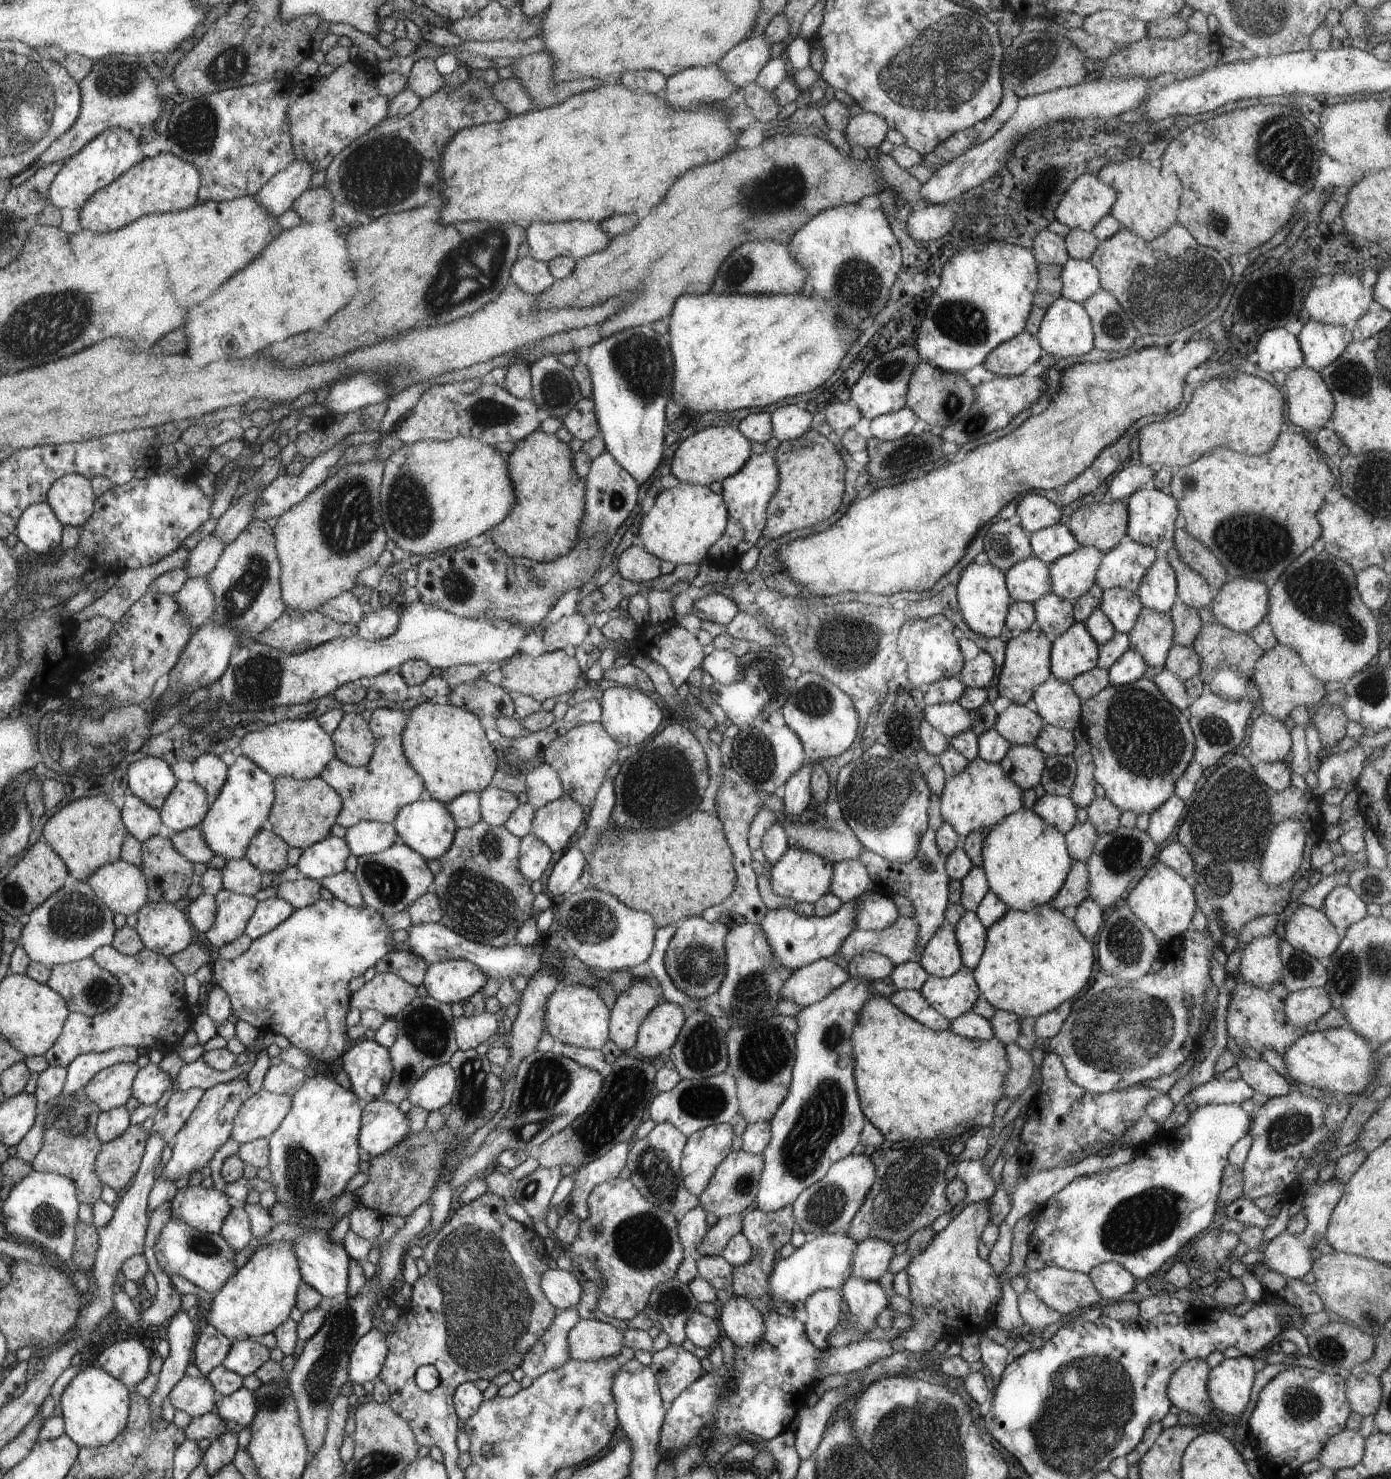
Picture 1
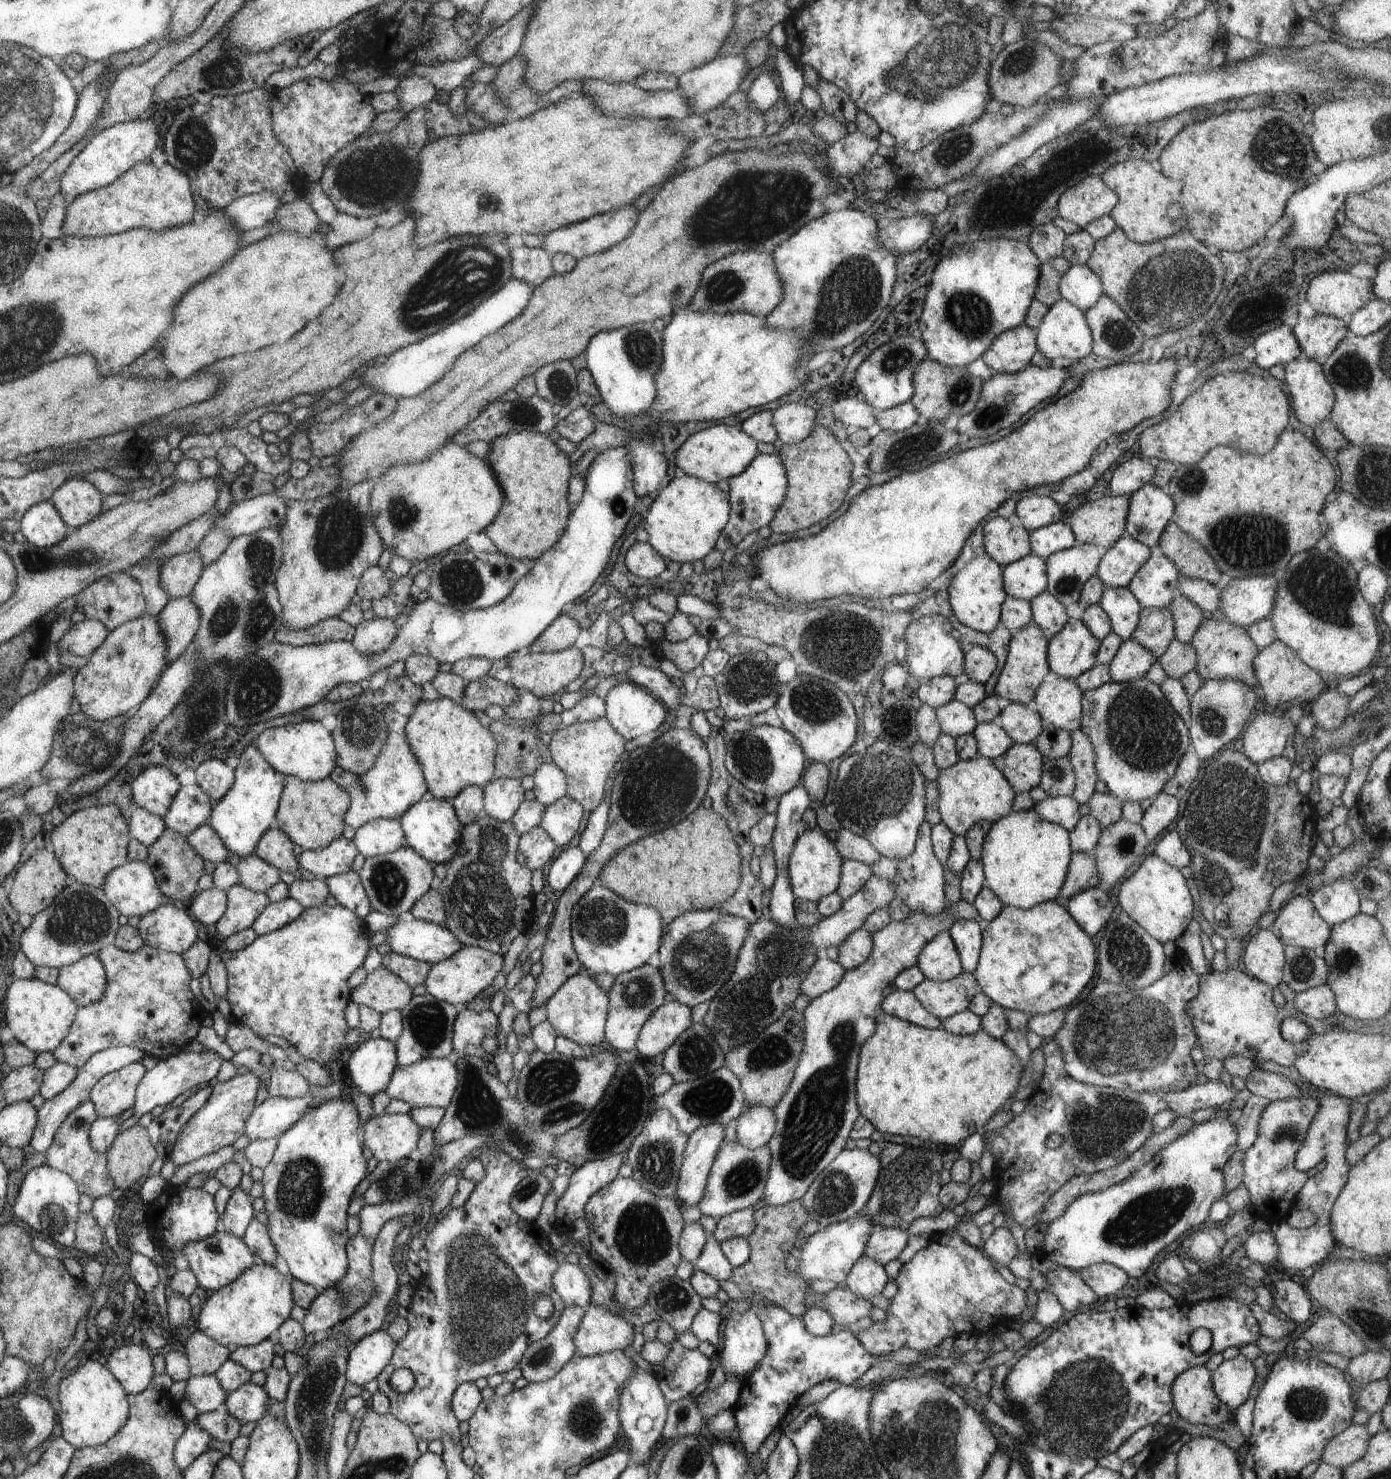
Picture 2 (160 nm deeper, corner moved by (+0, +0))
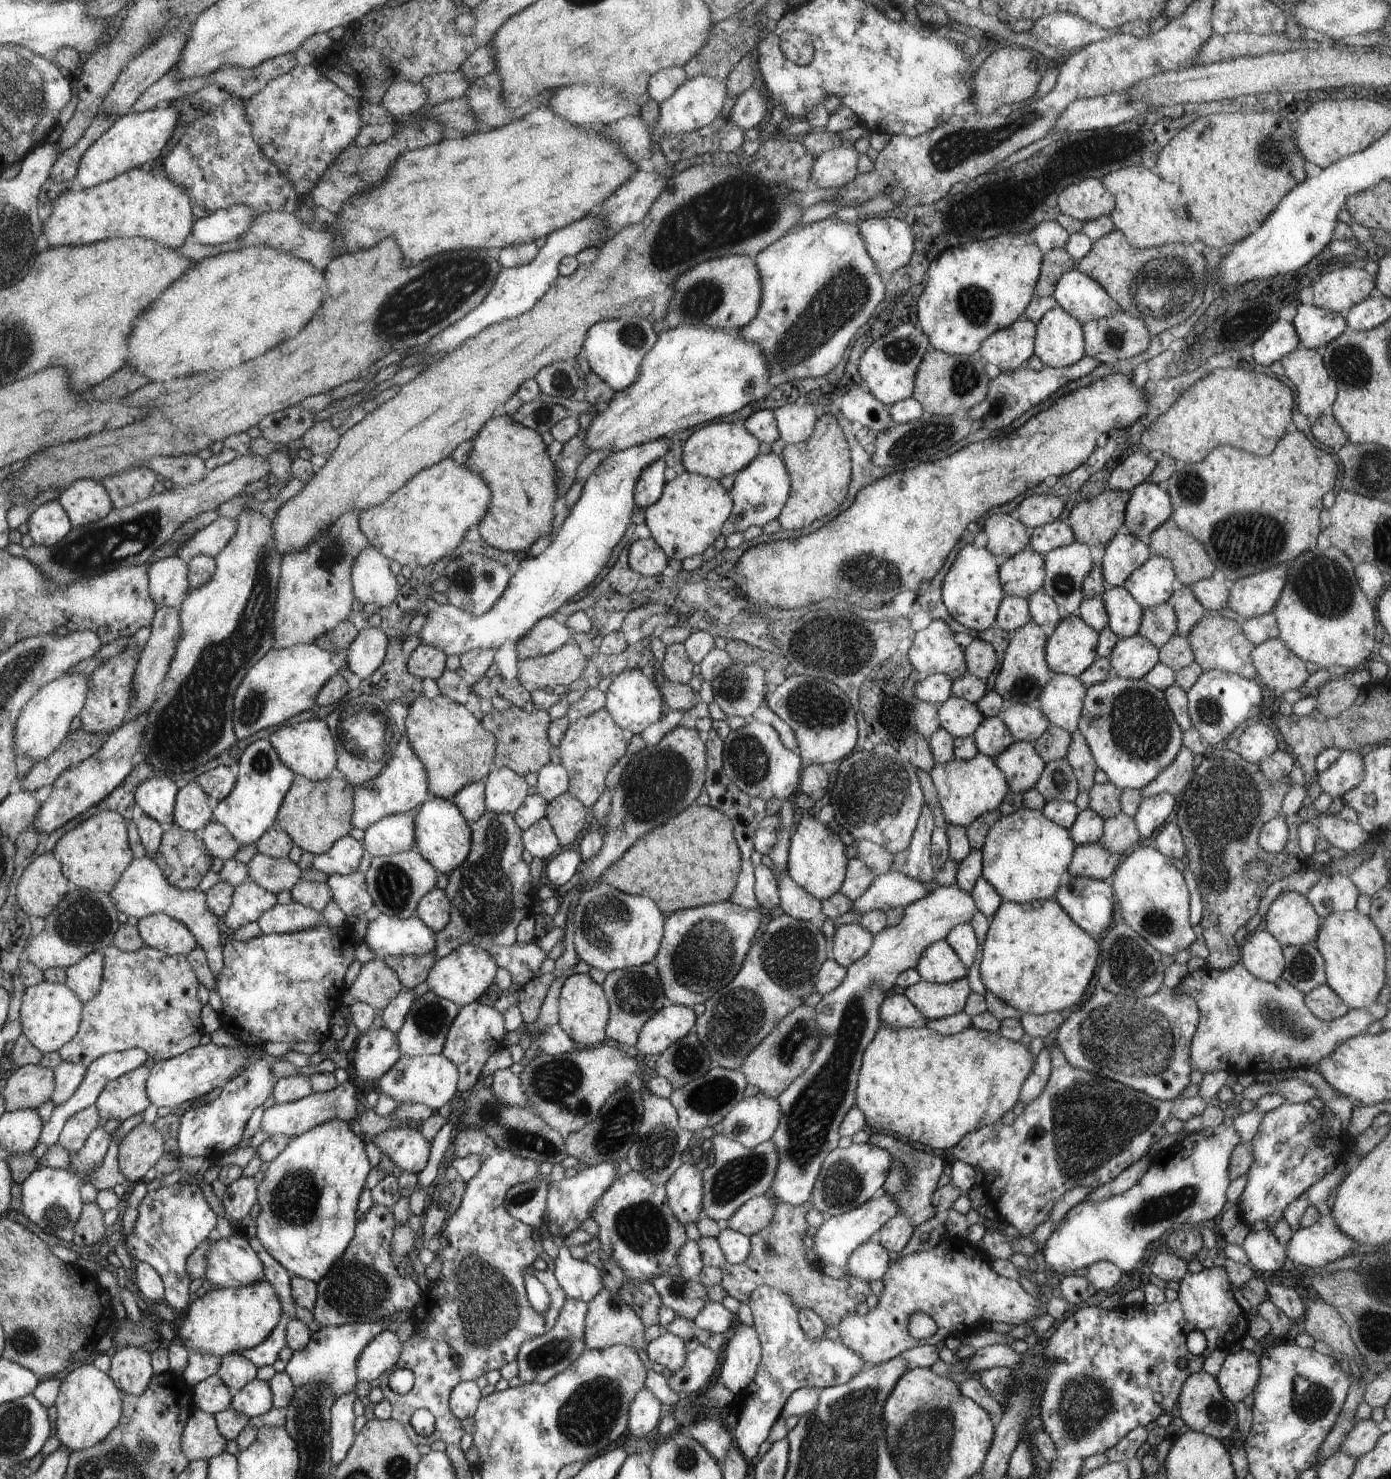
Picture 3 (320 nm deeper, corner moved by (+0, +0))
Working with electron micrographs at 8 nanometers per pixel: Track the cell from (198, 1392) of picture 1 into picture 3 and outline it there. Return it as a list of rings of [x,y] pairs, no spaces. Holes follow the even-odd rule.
[[[214,1374],[192,1387],[194,1406],[214,1416],[232,1407],[233,1395],[222,1380]]]

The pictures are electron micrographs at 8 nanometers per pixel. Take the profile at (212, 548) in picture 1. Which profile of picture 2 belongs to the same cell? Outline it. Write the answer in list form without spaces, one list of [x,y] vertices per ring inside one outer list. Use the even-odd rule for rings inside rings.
[[[196,551],[180,553],[164,561],[159,579],[170,599],[188,597],[198,582],[204,566]]]

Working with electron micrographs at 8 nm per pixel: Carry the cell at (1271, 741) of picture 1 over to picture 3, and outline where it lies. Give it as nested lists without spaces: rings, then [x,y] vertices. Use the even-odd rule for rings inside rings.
[[[1251,722],[1238,738],[1235,752],[1249,763],[1260,764],[1274,751],[1278,750],[1276,734],[1262,722]]]

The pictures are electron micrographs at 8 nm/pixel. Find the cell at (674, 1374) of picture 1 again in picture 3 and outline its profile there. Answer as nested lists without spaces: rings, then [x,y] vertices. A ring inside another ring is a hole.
[[[697,1338],[685,1343],[685,1364],[672,1373],[667,1383],[674,1392],[685,1392],[693,1396],[702,1393],[702,1388],[706,1388],[714,1378],[721,1357],[718,1357],[717,1351],[702,1345]]]

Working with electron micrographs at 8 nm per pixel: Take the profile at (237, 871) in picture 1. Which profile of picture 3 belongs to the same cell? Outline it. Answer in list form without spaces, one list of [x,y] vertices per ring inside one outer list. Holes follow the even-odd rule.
[[[258,853],[247,863],[249,878],[271,893],[290,891],[300,880],[300,869],[289,858],[274,858]]]

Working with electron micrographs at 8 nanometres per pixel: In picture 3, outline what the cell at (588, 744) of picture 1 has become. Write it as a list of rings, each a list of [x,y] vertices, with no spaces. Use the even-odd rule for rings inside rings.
[[[600,709],[587,717],[580,717],[569,724],[559,744],[561,764],[569,774],[568,792],[581,799],[586,807],[592,808],[594,802],[606,792],[606,774],[610,768],[626,754],[628,738],[632,734],[617,725],[609,710]]]

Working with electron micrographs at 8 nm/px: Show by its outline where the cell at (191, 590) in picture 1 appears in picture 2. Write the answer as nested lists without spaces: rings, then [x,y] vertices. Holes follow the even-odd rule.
[[[189,596],[169,599],[166,606],[157,614],[160,628],[168,639],[166,667],[188,651],[189,644],[198,632],[200,617],[200,611]]]

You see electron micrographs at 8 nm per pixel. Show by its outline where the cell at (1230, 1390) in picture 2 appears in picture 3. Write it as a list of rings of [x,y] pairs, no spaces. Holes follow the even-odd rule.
[[[1241,1349],[1234,1353],[1228,1352],[1215,1377],[1222,1394],[1230,1402],[1240,1402],[1253,1392],[1261,1375],[1259,1362],[1255,1350]]]

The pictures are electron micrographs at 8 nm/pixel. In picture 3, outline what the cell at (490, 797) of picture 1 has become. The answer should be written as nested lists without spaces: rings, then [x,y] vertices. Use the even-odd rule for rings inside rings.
[[[508,767],[496,768],[485,778],[486,808],[495,813],[516,812],[528,796],[530,785],[521,774]]]

